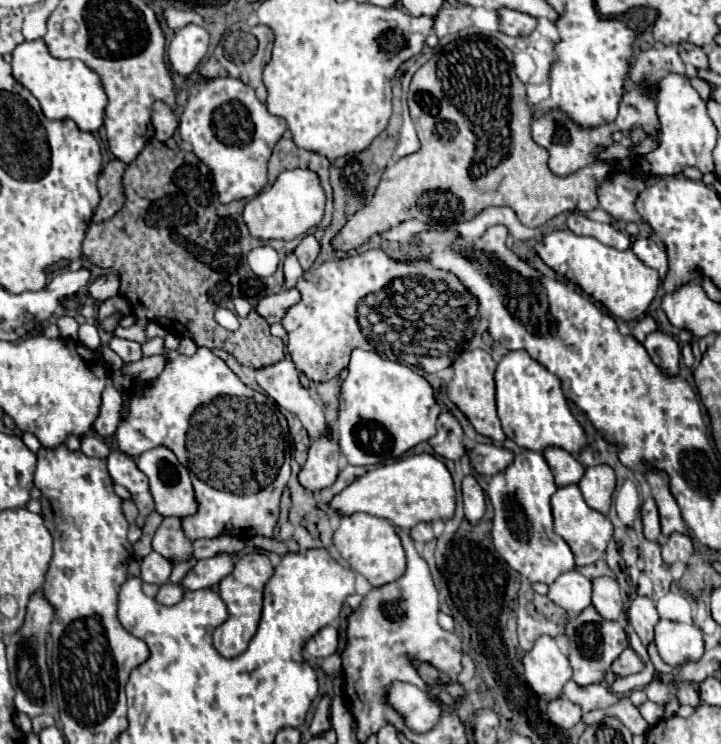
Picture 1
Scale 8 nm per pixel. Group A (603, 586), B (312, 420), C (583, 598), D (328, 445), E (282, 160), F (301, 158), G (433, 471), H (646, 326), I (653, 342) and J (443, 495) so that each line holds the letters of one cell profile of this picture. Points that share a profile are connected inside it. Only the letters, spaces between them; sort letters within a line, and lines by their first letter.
A
B
C
D
E F
G J
H
I

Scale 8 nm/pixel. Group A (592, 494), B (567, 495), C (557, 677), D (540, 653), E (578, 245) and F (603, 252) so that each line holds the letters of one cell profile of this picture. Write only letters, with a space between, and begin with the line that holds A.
A
B
C D
E F

